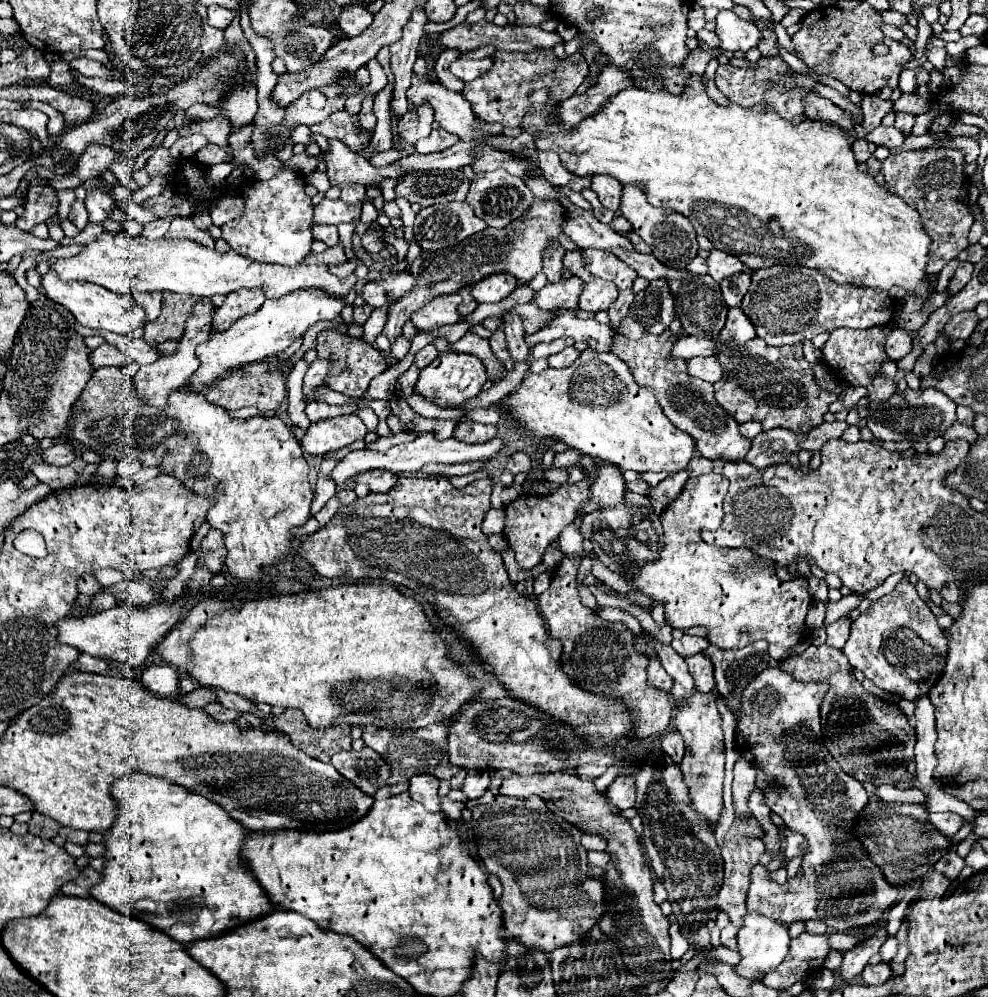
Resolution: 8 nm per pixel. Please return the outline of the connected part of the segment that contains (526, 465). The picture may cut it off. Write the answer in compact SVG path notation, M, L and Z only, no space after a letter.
M518 451L514 453L510 459L508 459L508 465L506 465L514 475L520 473L520 471L526 471L530 473L530 457L524 453L524 451Z

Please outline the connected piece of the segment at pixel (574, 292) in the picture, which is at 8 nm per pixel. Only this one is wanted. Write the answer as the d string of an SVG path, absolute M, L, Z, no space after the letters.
M568 277L554 283L548 283L540 291L534 293L534 303L540 309L576 309L576 297L580 295L580 279L578 277Z

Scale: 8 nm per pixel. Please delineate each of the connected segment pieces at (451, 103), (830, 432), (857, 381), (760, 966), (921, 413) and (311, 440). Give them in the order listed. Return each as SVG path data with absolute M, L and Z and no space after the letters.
M414 73L414 75L412 75L412 85L410 85L410 89L406 91L406 97L408 97L408 109L410 109L410 111L412 111L412 109L418 109L418 107L424 105L424 103L432 105L432 109L434 109L434 121L438 121L442 129L446 129L446 131L450 131L450 133L454 133L454 135L458 135L462 141L476 141L476 139L480 139L480 133L484 133L484 129L488 129L490 133L500 133L500 125L496 125L496 123L488 125L488 123L484 123L484 121L478 121L476 115L472 113L468 101L464 101L464 97L462 97L460 93L448 91L446 87L442 87L440 83L430 81L428 77L420 77L420 75Z
M834 421L822 423L820 427L808 433L792 433L786 429L762 431L760 435L754 437L746 461L756 467L786 463L790 453L798 453L802 449L818 451L828 439L838 439L846 429L848 429L846 421Z
M840 327L834 329L830 333L830 339L826 341L826 345L822 347L824 353L824 361L830 365L830 369L836 373L836 377L846 383L846 385L870 385L872 381L872 371L882 367L882 361L886 359L886 351L884 351L884 339L888 335L886 327L872 327L872 329L848 329L848 327Z
M746 913L744 915L744 925L738 929L738 951L742 955L742 961L736 965L736 973L742 977L758 979L764 971L772 971L780 961L784 961L788 953L788 925L774 921L770 917L764 917L760 913Z
M934 387L928 389L906 389L896 391L886 401L872 401L866 403L868 415L866 415L866 427L872 431L872 435L880 441L932 441L936 437L942 437L948 427L956 421L956 405L944 393L940 393Z
M352 413L312 423L300 439L300 445L308 455L324 455L328 451L338 451L358 439L364 439L366 433L368 431L362 419Z

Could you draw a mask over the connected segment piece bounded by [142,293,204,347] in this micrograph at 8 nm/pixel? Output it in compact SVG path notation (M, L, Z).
M164 293L162 313L156 321L148 321L144 327L144 341L148 345L158 345L168 339L180 339L184 333L184 321L190 317L192 305L204 301L201 297L184 297L176 293Z

